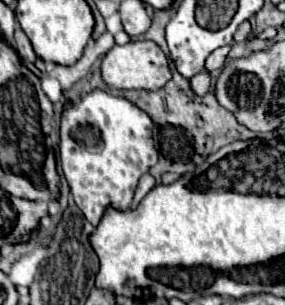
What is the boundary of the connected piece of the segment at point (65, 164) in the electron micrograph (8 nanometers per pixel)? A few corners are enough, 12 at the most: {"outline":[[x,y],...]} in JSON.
{"outline":[[92,90],[66,104],[62,170],[96,226],[158,162],[150,116]]}

